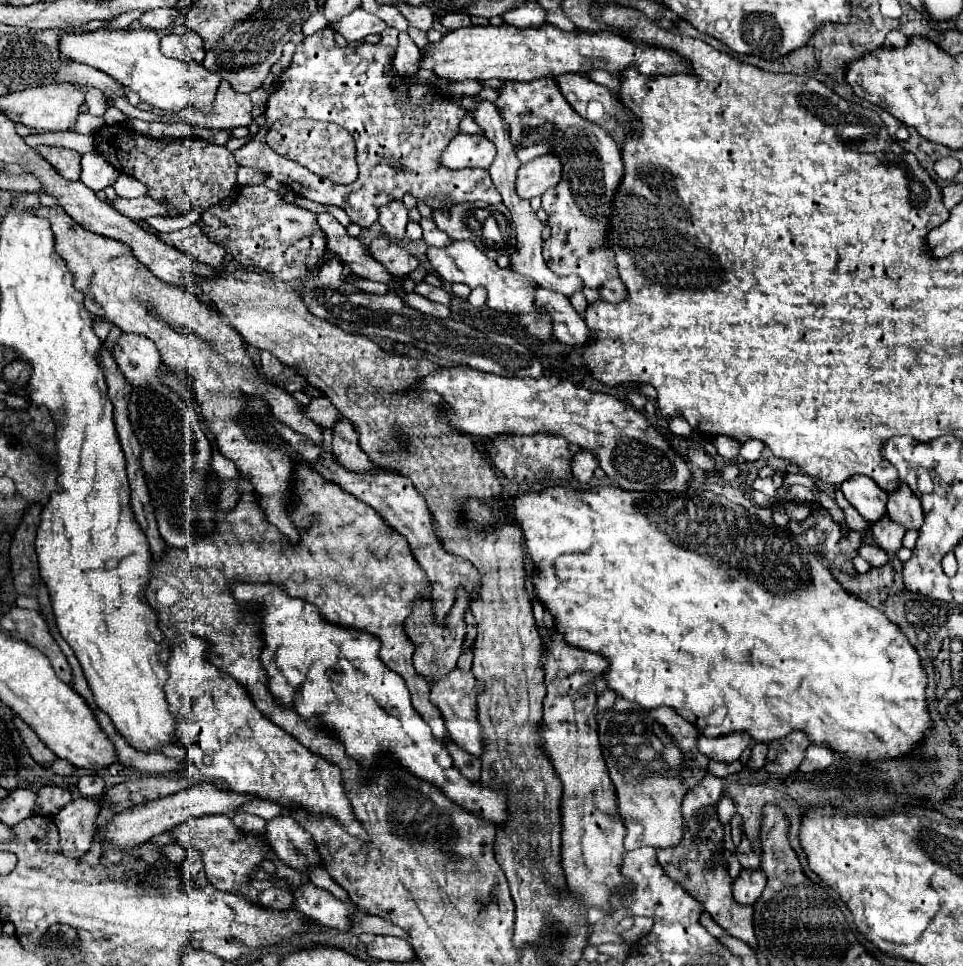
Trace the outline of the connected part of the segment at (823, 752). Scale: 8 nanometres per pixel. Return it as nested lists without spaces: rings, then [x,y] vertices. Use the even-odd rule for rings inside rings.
[[[810,744],[810,748],[806,750],[806,758],[800,764],[800,772],[824,770],[836,758],[838,758],[838,754],[834,754],[834,750],[830,750],[830,746],[826,746],[826,744]]]

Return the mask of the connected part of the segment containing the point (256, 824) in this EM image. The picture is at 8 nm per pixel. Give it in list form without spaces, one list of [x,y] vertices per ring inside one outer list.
[[[238,812],[232,820],[236,822],[236,826],[238,826],[240,830],[246,828],[246,832],[252,832],[252,834],[258,832],[258,834],[266,836],[266,834],[264,834],[264,824],[266,824],[266,820],[260,818],[260,816],[254,816],[254,814],[250,814],[250,812]]]

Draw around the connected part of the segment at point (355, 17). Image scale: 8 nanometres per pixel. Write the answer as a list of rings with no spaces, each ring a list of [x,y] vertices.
[[[356,8],[352,14],[344,16],[338,24],[334,24],[330,28],[340,32],[348,42],[356,42],[368,34],[380,34],[386,28],[386,24],[382,20],[378,20],[374,14],[368,14],[362,8]]]

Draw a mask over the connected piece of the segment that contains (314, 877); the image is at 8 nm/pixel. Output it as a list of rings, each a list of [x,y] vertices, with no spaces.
[[[314,866],[314,870],[310,870],[310,882],[314,882],[314,886],[318,886],[318,888],[324,888],[324,890],[330,890],[330,894],[334,894],[334,898],[342,898],[344,902],[348,902],[350,898],[348,898],[348,894],[328,876],[328,872],[324,870],[324,868],[320,868],[320,866]]]

